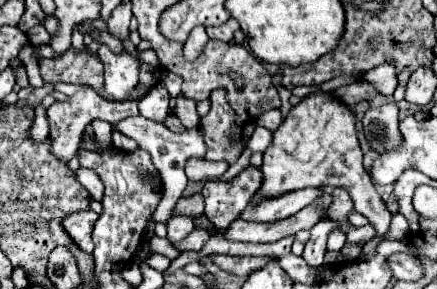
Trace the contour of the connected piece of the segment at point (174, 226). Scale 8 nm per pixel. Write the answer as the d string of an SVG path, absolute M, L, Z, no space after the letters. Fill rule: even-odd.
M173 216L169 222L167 222L167 238L171 242L181 242L183 238L187 238L191 232L193 232L193 222L187 220L185 216Z

